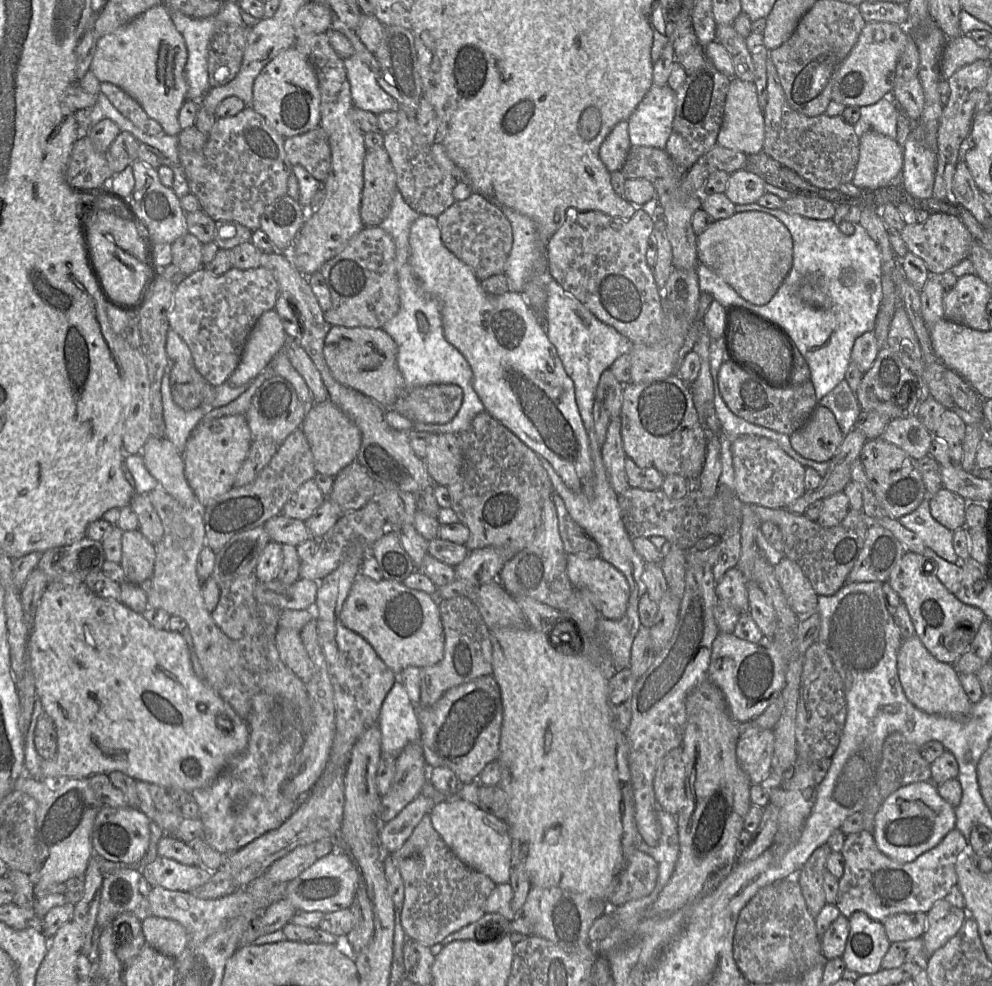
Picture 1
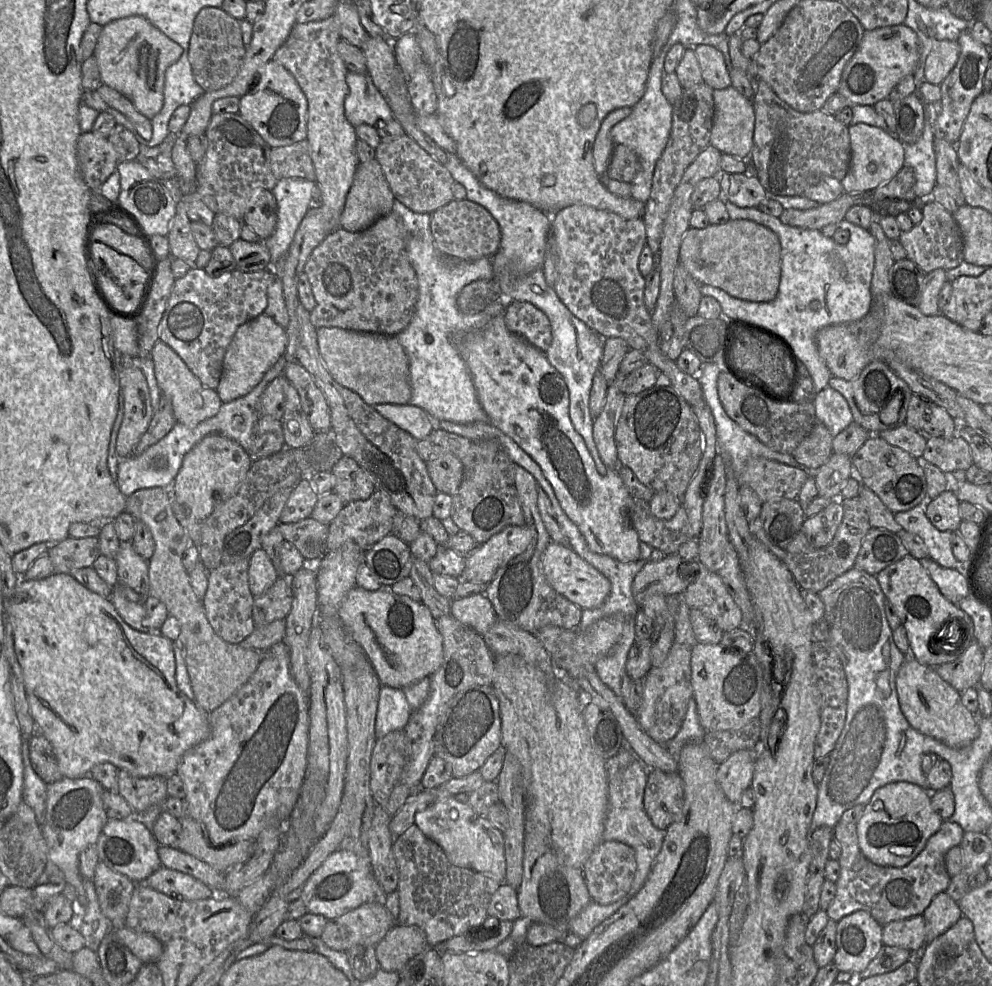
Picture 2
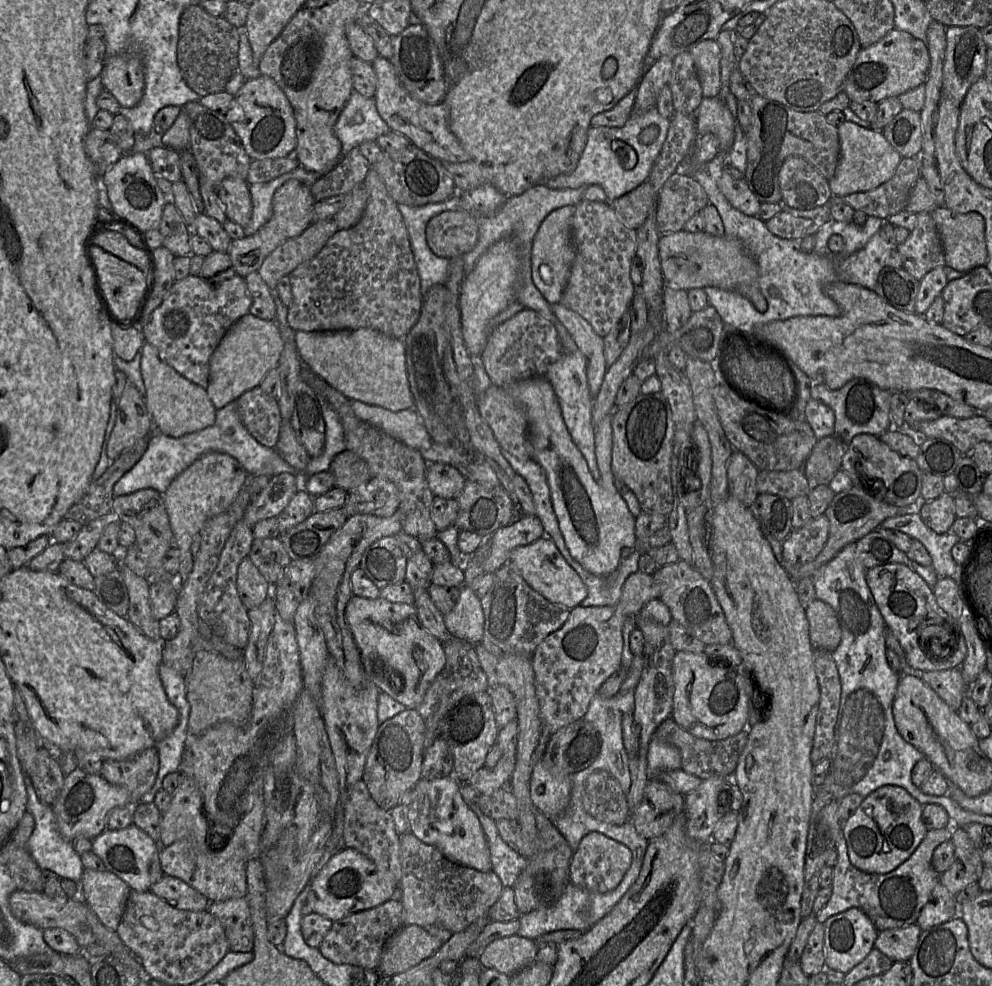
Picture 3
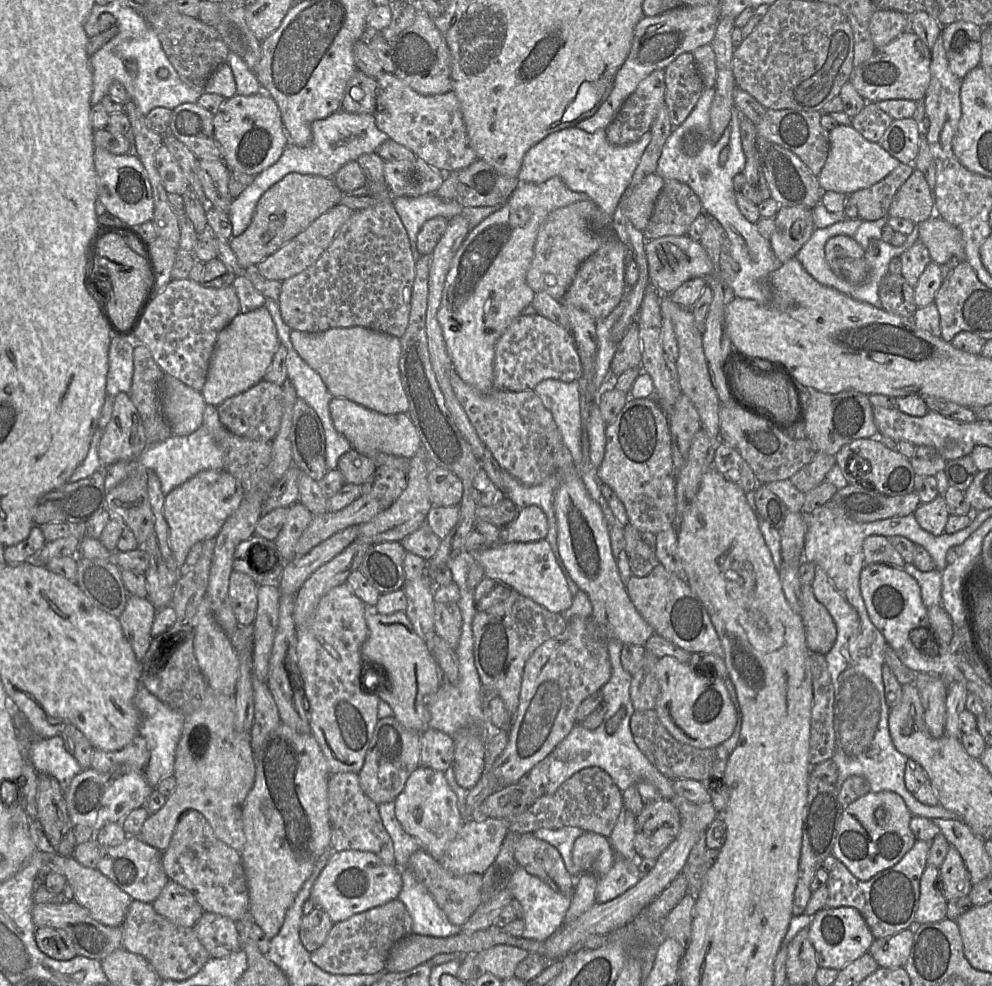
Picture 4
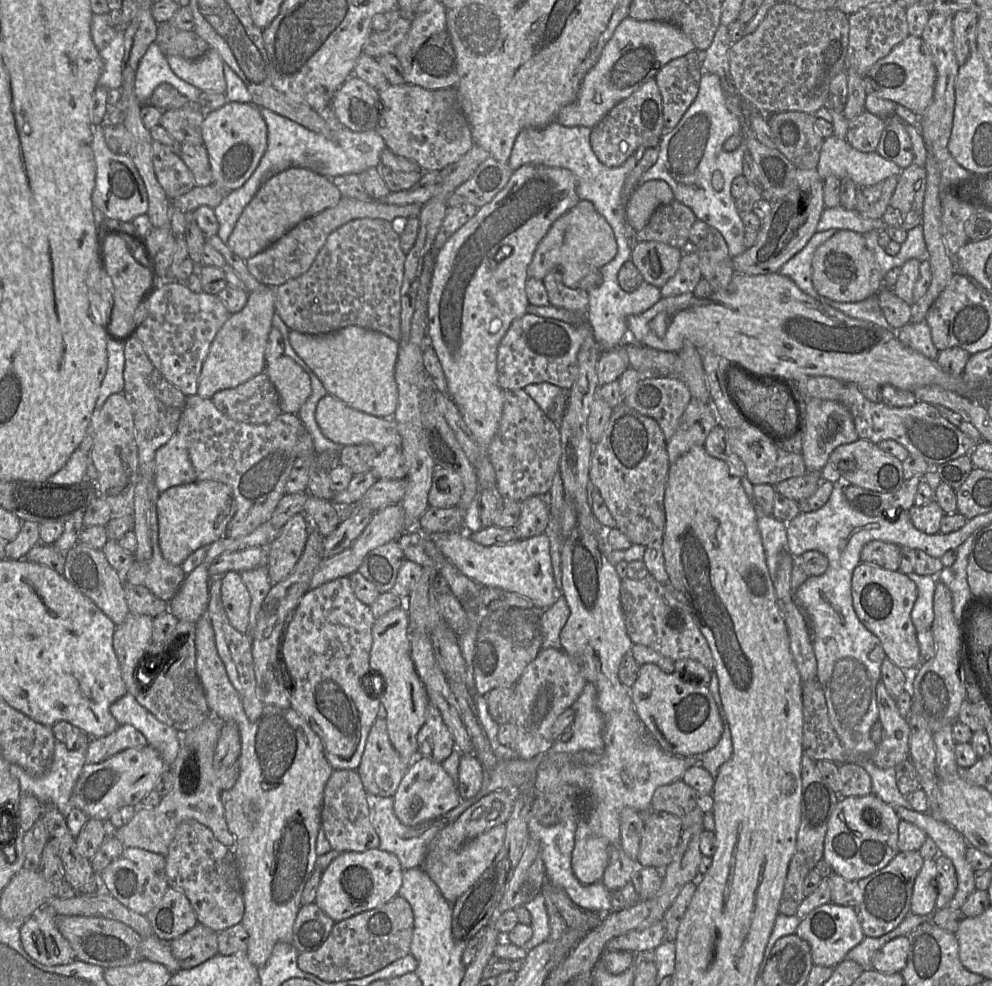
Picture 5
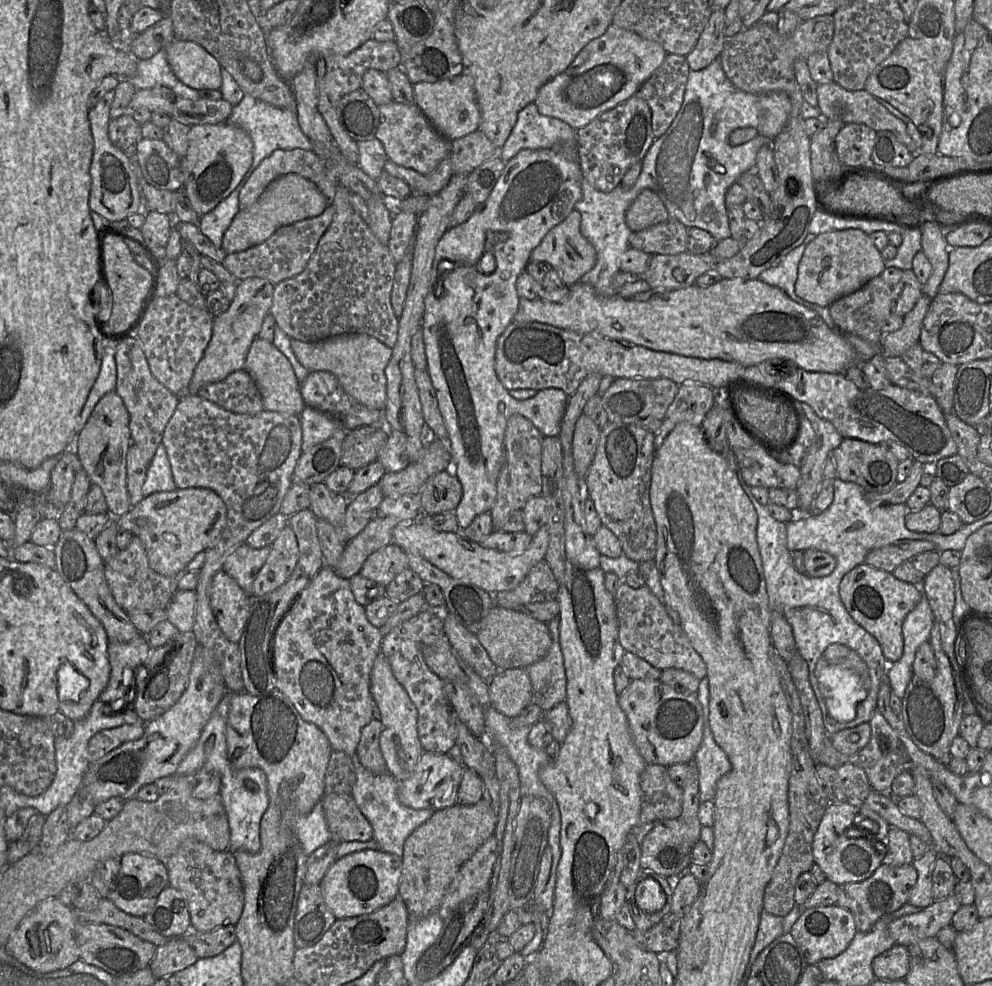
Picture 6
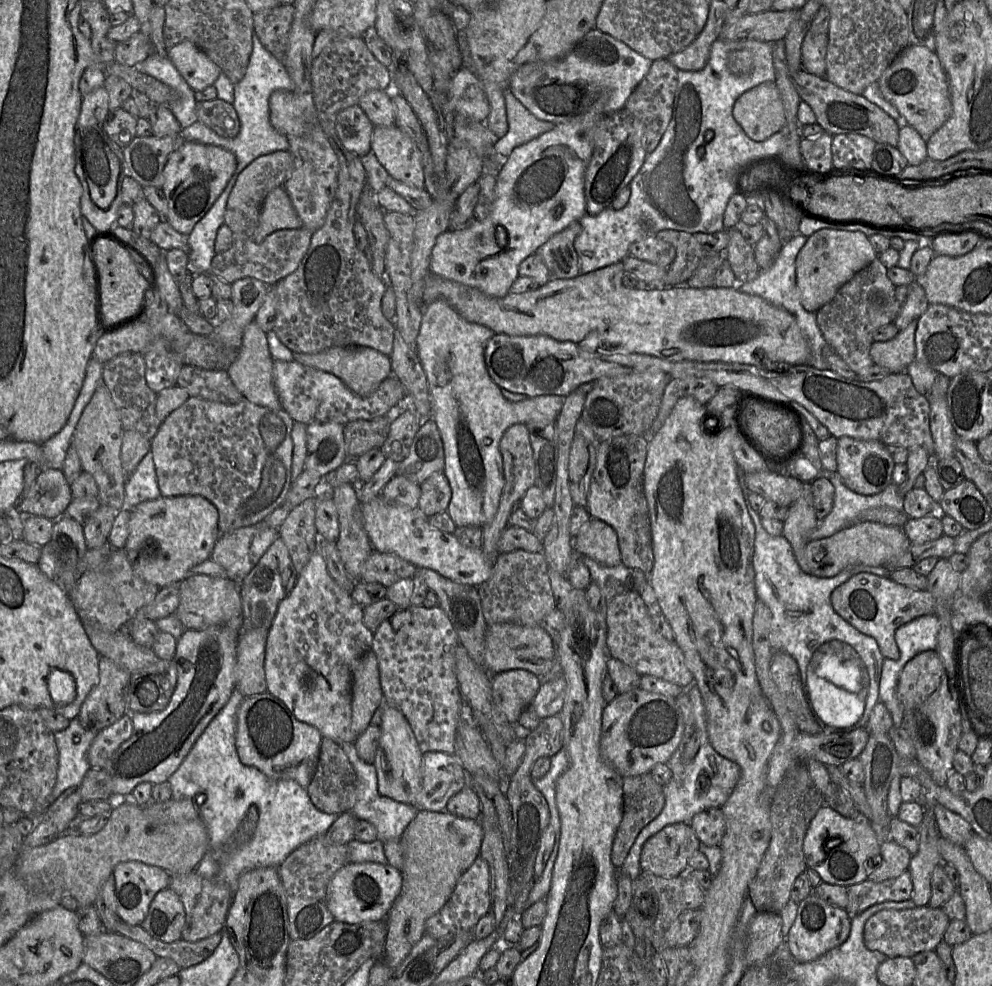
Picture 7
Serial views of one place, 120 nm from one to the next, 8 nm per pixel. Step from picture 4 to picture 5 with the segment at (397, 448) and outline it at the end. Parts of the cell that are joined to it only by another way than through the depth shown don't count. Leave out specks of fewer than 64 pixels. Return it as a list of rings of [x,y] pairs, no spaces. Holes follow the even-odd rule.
[[[329,394],[318,402],[315,419],[322,434],[341,446],[369,443],[379,451],[391,445],[401,447],[401,437],[392,418],[380,418],[358,411]]]

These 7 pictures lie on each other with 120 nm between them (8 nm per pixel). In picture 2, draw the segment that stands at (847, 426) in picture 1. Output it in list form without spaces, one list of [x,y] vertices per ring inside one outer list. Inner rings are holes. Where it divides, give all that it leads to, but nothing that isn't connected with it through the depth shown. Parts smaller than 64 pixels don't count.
[[[831,387],[816,393],[813,404],[816,422],[825,425],[834,437],[853,421],[847,400]]]

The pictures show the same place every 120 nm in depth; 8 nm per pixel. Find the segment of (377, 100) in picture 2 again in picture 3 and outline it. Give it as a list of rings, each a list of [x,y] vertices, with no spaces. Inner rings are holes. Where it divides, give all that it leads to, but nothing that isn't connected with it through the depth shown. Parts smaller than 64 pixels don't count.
[[[352,90],[334,124],[334,133],[341,143],[341,155],[388,131],[388,125],[377,112],[374,97],[368,98]]]

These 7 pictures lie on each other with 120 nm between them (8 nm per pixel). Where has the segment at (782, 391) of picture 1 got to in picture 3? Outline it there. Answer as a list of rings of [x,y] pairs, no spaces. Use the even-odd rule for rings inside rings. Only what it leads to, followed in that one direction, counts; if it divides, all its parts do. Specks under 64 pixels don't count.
[[[719,378],[718,380],[719,383],[714,390],[714,402],[720,423],[733,450],[740,451],[746,455],[759,471],[791,471],[802,469],[818,442],[810,425],[806,421],[793,420],[790,417],[790,412],[780,413],[767,410],[741,396]]]

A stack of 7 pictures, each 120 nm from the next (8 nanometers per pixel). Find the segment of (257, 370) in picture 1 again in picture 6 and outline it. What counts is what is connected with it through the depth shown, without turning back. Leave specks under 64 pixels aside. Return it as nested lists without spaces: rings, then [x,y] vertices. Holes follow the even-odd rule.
[[[258,277],[237,281],[237,291],[229,308],[214,317],[212,337],[197,364],[187,393],[197,394],[206,384],[219,382],[229,374],[244,369],[252,342],[258,337],[265,316],[270,313],[275,285]]]

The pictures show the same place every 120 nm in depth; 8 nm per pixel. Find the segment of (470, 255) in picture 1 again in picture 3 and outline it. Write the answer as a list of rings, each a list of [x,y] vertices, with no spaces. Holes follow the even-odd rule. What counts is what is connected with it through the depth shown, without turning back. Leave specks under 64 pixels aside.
[[[466,210],[442,211],[427,222],[425,238],[437,256],[462,256],[475,247],[478,241],[476,217]]]

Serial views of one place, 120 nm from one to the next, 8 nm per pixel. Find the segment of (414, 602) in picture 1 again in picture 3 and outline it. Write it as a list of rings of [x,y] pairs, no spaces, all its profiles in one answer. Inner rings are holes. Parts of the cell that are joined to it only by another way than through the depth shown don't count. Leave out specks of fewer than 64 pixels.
[[[352,595],[345,608],[345,618],[363,667],[377,689],[382,689],[406,709],[416,710],[426,691],[442,674],[446,663],[442,642],[423,627],[416,607],[380,597],[368,599]],[[399,685],[403,692],[390,691]]]

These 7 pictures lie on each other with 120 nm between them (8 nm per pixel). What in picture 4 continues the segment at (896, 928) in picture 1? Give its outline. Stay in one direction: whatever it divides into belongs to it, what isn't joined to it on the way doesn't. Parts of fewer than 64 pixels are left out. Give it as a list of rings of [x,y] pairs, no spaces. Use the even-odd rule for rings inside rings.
[[[914,921],[908,929],[893,936],[874,939],[868,952],[873,956],[879,967],[905,967],[911,951],[914,932],[920,925],[923,924],[917,924]]]

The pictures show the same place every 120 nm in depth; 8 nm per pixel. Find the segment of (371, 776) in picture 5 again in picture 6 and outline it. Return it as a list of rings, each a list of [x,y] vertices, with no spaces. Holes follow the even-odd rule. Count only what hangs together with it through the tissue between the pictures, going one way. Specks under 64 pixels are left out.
[[[371,720],[361,731],[356,751],[362,766],[374,774],[388,773],[386,762],[380,750],[381,732],[381,721]]]

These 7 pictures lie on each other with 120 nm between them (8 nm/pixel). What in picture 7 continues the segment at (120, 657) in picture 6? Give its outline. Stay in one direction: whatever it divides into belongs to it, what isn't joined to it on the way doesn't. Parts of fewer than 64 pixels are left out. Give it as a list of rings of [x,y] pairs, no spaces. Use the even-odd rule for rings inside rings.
[[[100,657],[99,682],[81,705],[77,718],[85,730],[101,730],[126,713],[124,690],[131,673],[106,657]]]

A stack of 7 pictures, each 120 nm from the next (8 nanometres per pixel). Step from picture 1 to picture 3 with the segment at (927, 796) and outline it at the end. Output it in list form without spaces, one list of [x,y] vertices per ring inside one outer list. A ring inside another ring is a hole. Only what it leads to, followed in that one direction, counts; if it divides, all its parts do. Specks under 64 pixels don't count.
[[[885,785],[870,793],[843,826],[851,864],[871,874],[895,870],[913,854],[928,833],[922,821],[922,810],[923,805],[899,786]]]

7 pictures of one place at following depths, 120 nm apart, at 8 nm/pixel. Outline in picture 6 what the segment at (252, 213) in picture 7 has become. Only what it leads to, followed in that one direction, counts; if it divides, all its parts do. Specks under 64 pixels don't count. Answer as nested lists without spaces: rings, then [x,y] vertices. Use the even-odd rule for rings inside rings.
[[[274,150],[260,162],[241,189],[238,197],[239,209],[250,207],[267,185],[281,175],[295,173],[316,181],[324,169],[324,161],[311,150]],[[329,203],[318,216],[302,219],[279,227],[264,242],[244,251],[227,254],[221,264],[228,269],[238,281],[258,277],[276,285],[279,282],[301,273],[314,253],[319,239],[329,227],[334,214],[333,204]]]

